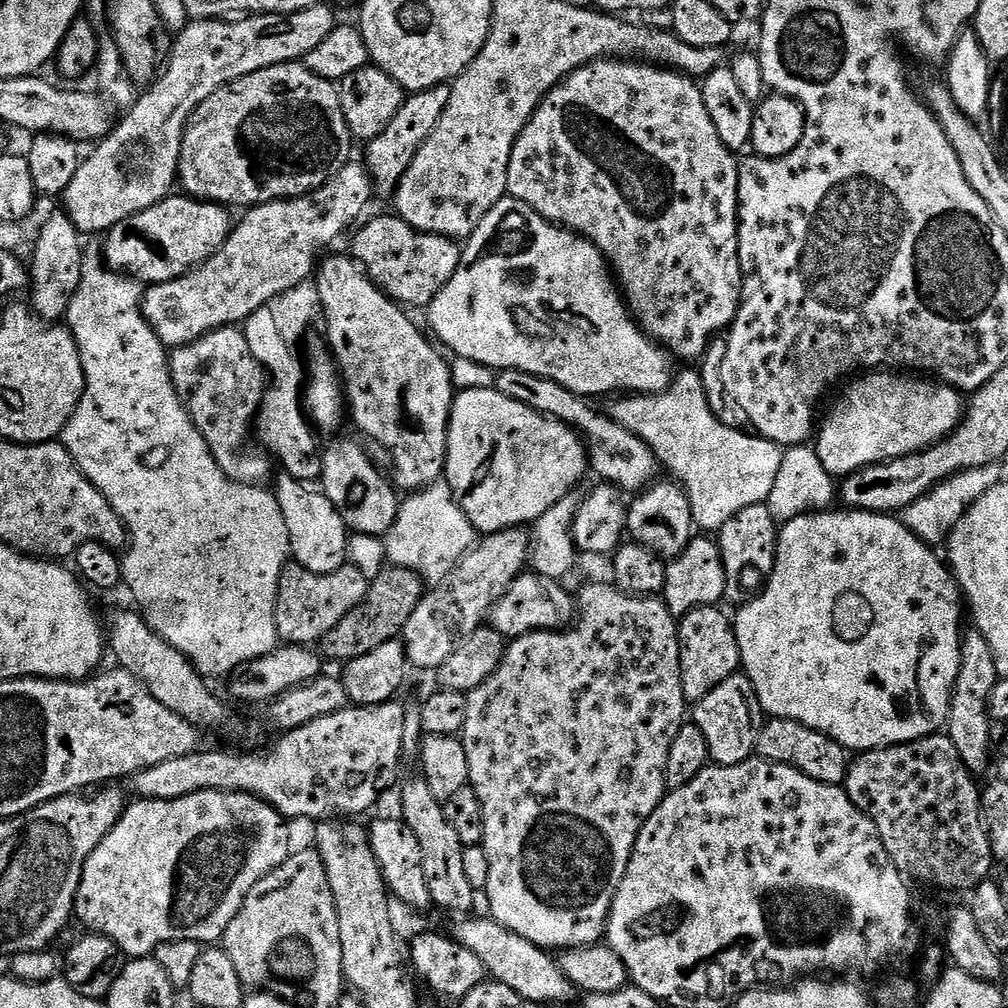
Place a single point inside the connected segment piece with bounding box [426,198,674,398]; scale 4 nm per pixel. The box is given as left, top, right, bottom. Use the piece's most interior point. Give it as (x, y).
(531, 295)

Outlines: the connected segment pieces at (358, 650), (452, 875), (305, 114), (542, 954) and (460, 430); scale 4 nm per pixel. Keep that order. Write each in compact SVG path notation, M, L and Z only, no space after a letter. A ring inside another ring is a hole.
M395 566L385 567L370 581L366 598L362 598L362 602L358 602L358 606L354 606L354 610L350 610L350 614L334 626L334 630L318 641L319 655L325 661L347 662L362 658L362 654L370 654L370 650L378 650L378 646L397 639L403 633L406 622L410 622L410 614L414 614L425 591L425 581L418 573Z
M416 778L408 785L404 784L402 789L403 821L410 826L410 830L414 830L420 869L426 878L432 904L435 907L449 908L452 912L460 912L456 914L471 913L474 889L465 873L463 852L466 845L462 842L462 838L458 838L458 833L450 826L450 822L446 822L442 801L434 798L430 786L422 778Z
M289 62L278 66L266 66L254 74L246 74L229 84L223 84L202 106L196 108L196 113L188 119L188 127L184 129L184 141L180 151L180 171L178 184L189 197L201 202L208 201L214 204L233 206L232 204L244 204L243 206L255 206L269 204L275 200L295 200L307 197L308 193L321 188L332 176L338 175L345 166L353 159L352 144L354 137L352 131L346 126L346 114L342 114L342 98L340 89L333 81L314 74L302 62Z
M473 915L471 918L460 918L456 924L454 938L470 954L482 962L485 973L491 979L502 982L514 990L514 994L520 996L521 1001L532 1004L568 1004L575 996L578 996L578 990L562 974L557 957L551 951L538 947L534 942L526 942L514 930L502 926L497 920Z
M495 387L486 388L486 389L474 389L467 388L464 391L457 391L455 393L453 402L452 402L452 413L448 419L448 445L446 446L446 462L444 463L444 474L443 479L447 480L450 490L454 494L456 499L456 505L460 507L463 512L466 514L466 518L475 526L477 533L480 534L491 534L493 532L505 532L508 528L518 528L521 526L532 526L535 525L538 518L542 518L542 514L546 514L546 510L550 510L550 506L554 506L558 502L562 502L562 498L573 495L576 483L584 476L584 471L587 473L589 471L589 457L586 451L585 443L583 439L578 435L577 431L572 427L567 426L560 419L552 419L549 416L544 416L541 412L535 412L535 410L530 406L522 406L522 402L514 402L514 398L506 398L506 394L497 392Z

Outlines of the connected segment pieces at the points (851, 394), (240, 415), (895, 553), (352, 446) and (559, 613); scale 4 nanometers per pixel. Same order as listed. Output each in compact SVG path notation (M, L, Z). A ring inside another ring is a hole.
M872 370L853 379L848 386L837 398L836 405L829 410L824 424L822 420L814 436L818 458L822 458L822 466L826 466L834 478L849 476L871 464L883 464L886 460L897 460L915 452L924 452L927 448L933 448L939 440L945 440L962 423L966 404L961 393L949 384L939 383L932 378L917 378L896 370Z
M236 326L219 328L194 342L183 344L181 348L171 349L168 369L174 382L174 390L179 394L180 401L184 403L194 426L202 434L206 446L210 446L214 462L218 462L228 479L238 484L263 485L268 476L269 457L247 456L244 447L248 444L248 436L250 440L255 416L260 411L260 400L266 387L266 373L264 367L254 358L254 354L250 354L250 342L246 342L243 331Z
M825 510L823 512L814 512L806 516L799 516L793 520L787 521L779 529L776 538L776 561L774 562L774 570L768 576L768 583L764 585L764 591L753 596L739 609L740 612L734 616L734 627L736 637L738 638L738 650L740 651L740 663L742 665L743 675L750 678L750 682L754 686L756 696L760 699L760 707L764 709L769 717L778 720L797 720L806 726L810 726L814 730L818 730L822 734L826 734L830 738L834 738L834 742L838 742L847 748L849 753L859 754L861 752L873 752L876 748L889 748L891 744L908 744L911 740L921 740L924 736L930 736L939 733L941 729L947 725L948 711L950 710L950 702L952 701L952 691L956 685L958 678L958 670L960 669L960 642L962 639L962 627L960 628L960 604L962 608L962 593L960 585L956 583L955 576L952 575L949 565L943 559L940 560L935 556L933 549L925 544L923 540L919 540L912 531L904 525L903 519L897 518L892 514L881 514L879 512L861 512L859 510L843 510L844 512L836 512L837 510Z
M336 440L333 444L325 443L324 469L319 478L322 491L334 502L342 522L346 522L349 533L358 536L383 537L394 526L398 518L401 497L393 481L376 469L376 464L352 440Z
M525 570L520 577L506 590L506 594L497 602L494 611L490 616L490 627L496 632L500 632L506 638L525 636L531 632L551 632L553 630L563 630L573 623L578 616L578 604L570 593L564 589L565 585L554 578L539 576L538 573Z

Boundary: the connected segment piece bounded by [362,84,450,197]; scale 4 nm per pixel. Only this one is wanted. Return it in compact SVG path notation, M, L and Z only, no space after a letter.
M436 84L425 92L413 92L404 101L404 105L394 114L394 122L382 130L373 140L367 141L362 157L363 163L372 178L372 186L377 197L391 197L400 185L402 174L410 170L410 162L414 162L414 154L430 138L430 134L438 126L438 118L442 118L442 110L446 110L446 102L450 102L448 84Z

